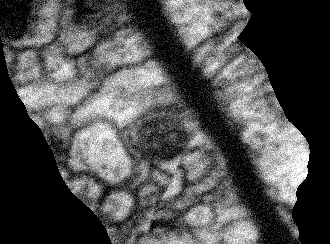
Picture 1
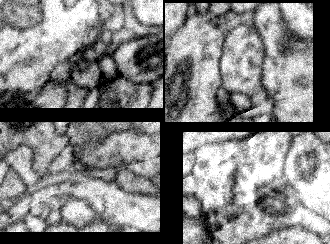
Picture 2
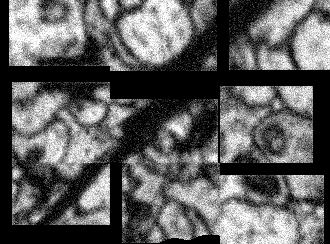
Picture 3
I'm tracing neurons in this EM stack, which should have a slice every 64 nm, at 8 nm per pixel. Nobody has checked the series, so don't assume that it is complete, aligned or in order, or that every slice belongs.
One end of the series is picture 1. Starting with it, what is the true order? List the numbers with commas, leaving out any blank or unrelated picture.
1, 2, 3

